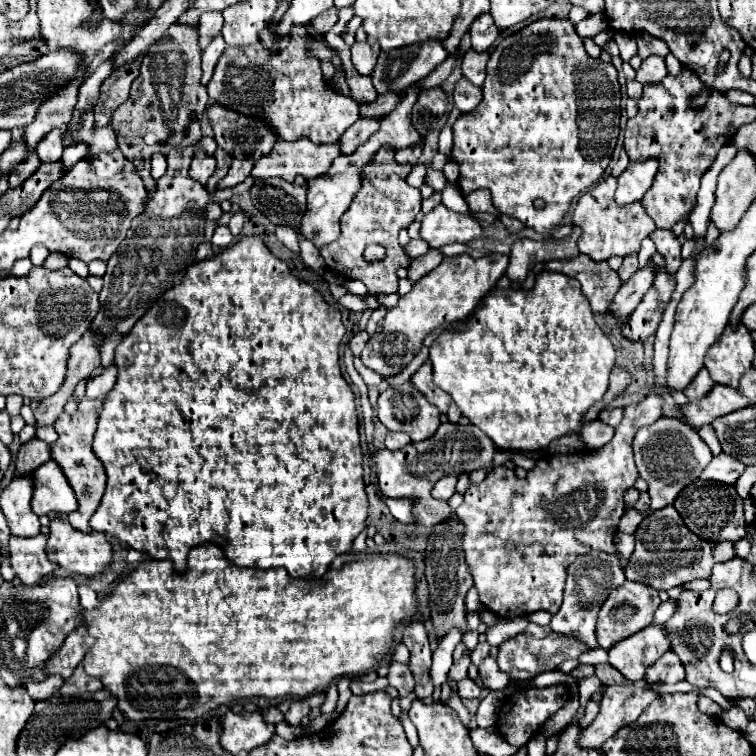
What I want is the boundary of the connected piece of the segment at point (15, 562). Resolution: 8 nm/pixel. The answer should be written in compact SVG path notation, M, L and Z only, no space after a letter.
M44 534L32 538L16 538L16 536L10 538L12 568L16 576L22 580L22 584L34 586L58 568L58 564L52 564L52 560L48 560L44 548L46 548Z

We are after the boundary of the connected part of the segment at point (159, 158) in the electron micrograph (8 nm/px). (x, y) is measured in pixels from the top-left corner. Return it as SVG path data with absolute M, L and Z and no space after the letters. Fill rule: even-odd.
M164 154L152 156L152 178L158 180L160 176L164 176L166 166L168 166L168 164L166 164L166 156L164 156Z

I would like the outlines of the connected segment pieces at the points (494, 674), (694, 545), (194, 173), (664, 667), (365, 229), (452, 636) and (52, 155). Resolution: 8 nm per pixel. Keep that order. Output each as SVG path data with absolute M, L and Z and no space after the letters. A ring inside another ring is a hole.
M492 656L482 660L482 664L478 666L478 674L480 674L484 686L490 688L490 690L504 690L508 686L508 680L510 680L510 676L504 674L498 668L498 664L496 664L496 660Z
M674 506L660 508L660 510L652 512L650 516L646 516L634 536L636 536L636 548L624 568L624 574L628 580L648 584L656 590L670 590L670 588L680 586L690 580L707 579L715 564L734 558L732 556L734 548L728 542L708 544L704 540L696 540L698 536L684 526L684 522ZM716 556L718 556L718 560L716 560Z
M212 156L192 158L192 164L190 164L190 172L188 172L188 176L204 186L204 184L208 182L208 178L214 174L214 168L216 168L216 160L214 160Z
M668 650L660 660L656 660L656 662L646 670L644 680L646 680L648 686L680 682L680 680L684 680L684 666L680 664L680 660L676 660L676 654Z
M382 148L374 156L372 164L368 164L364 168L362 188L360 188L358 196L354 196L348 212L344 212L344 216L340 220L342 236L320 248L320 254L322 254L328 270L332 270L336 276L364 282L372 296L396 292L398 290L396 270L400 266L410 264L402 246L398 244L400 228L410 226L414 222L416 214L420 212L420 202L422 202L420 190L406 184L406 176L408 176L410 168L412 168L410 164L406 164L406 166L396 164L394 152L388 148ZM370 242L378 242L386 248L386 258L382 262L374 262L374 264L364 262L362 252Z
M452 630L448 636L444 636L438 644L438 648L434 650L434 656L432 656L432 680L434 680L434 686L440 686L446 682L446 676L448 676L448 670L452 666L452 652L456 648L456 644L462 640L462 632L458 630Z
M60 128L52 130L44 140L40 140L40 144L36 146L36 156L42 164L52 164L58 162L62 156L62 144L60 144L60 136L64 132Z

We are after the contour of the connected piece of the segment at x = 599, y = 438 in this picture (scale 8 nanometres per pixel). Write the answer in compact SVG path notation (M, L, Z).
M594 420L594 422L586 424L586 426L582 426L582 430L580 430L582 440L584 440L592 450L602 448L604 444L608 444L608 442L612 440L614 432L615 428L612 428L612 426L606 426L606 424L600 422L600 420Z

